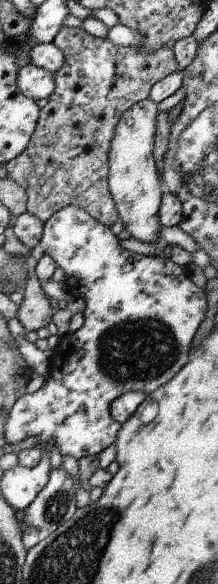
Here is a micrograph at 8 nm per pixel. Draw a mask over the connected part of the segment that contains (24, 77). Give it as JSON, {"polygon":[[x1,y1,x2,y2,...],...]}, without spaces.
{"polygon":[[30,63,19,72,18,86,27,97,38,101,52,96,57,84,53,73]]}

